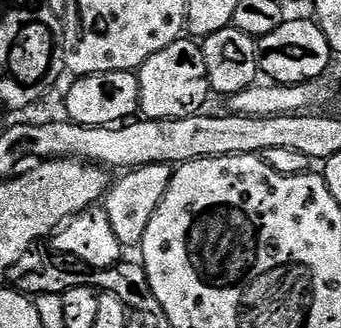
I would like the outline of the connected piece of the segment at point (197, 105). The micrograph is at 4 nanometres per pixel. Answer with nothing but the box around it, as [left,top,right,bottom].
[139,36,213,122]

